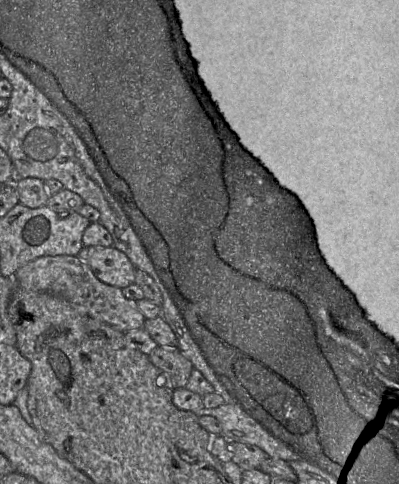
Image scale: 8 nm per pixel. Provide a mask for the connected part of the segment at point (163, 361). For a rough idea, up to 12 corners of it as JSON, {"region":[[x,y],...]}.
{"region":[[178,349],[149,355],[174,389],[185,388],[192,363]]}

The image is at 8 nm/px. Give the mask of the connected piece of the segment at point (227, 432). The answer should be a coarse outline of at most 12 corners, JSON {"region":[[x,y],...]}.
{"region":[[239,404],[201,408],[227,441],[255,445],[269,457],[302,459]]}

